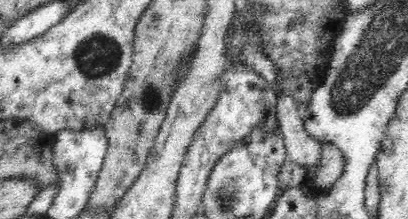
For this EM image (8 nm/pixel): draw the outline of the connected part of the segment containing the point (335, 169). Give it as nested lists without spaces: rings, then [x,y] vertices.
[[[321,142],[322,156],[314,170],[316,194],[325,194],[343,174],[344,158],[342,152],[328,142]]]

